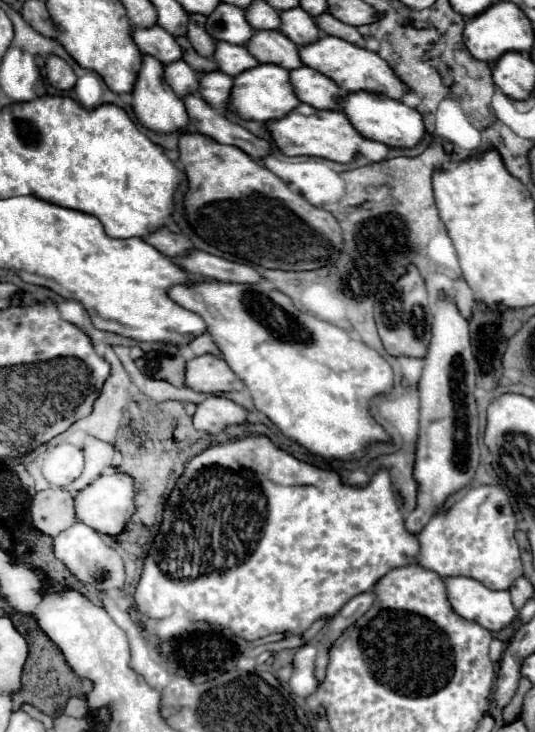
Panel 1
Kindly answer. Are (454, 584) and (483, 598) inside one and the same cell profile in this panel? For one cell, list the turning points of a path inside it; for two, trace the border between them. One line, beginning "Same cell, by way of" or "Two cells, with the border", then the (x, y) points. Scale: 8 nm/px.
Same cell, by way of (472, 589)

